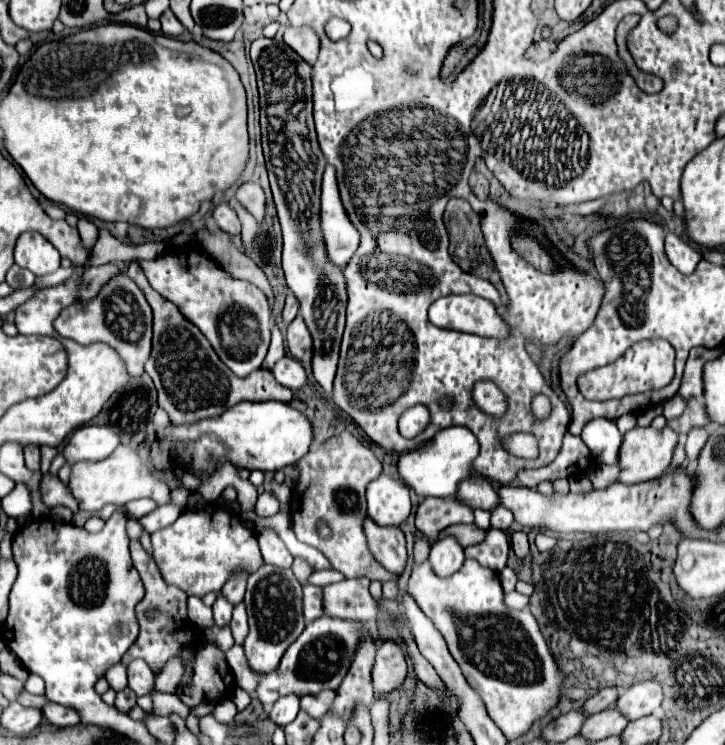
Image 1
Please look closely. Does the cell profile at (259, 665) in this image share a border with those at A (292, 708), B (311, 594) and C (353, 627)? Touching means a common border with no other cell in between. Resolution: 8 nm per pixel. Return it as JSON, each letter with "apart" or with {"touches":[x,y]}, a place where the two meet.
{"A":"apart","B":{"touches":[302,605]},"C":{"touches":[284,653]}}

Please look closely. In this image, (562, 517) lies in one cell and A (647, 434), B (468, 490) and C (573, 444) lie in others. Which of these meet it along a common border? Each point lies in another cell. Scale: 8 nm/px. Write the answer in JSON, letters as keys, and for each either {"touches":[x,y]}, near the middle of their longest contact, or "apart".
{"A":{"touches":[642,481]},"B":{"touches":[497,495]},"C":{"touches":[526,486]}}

